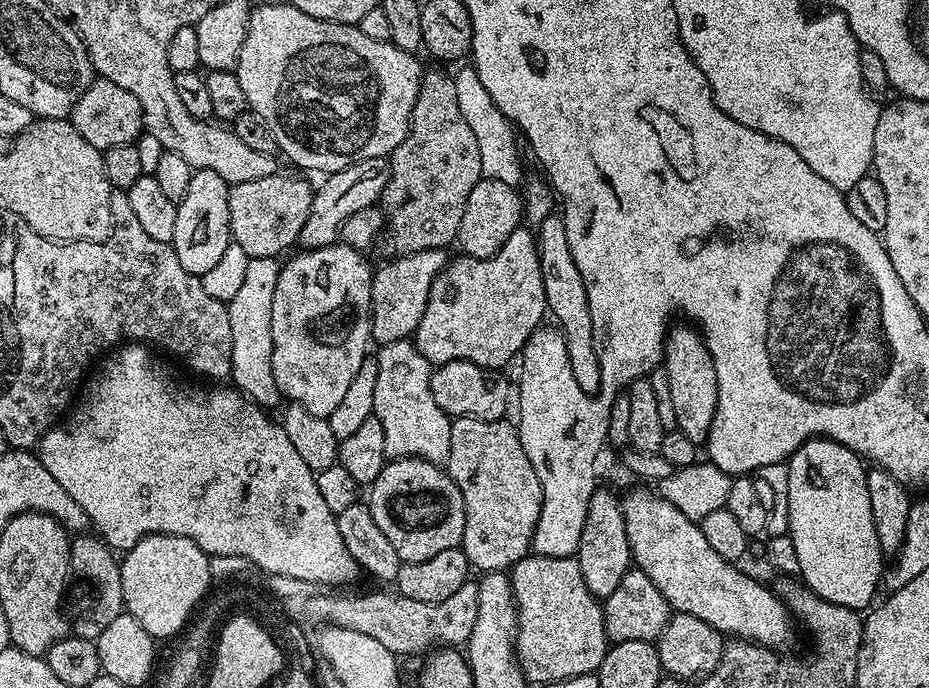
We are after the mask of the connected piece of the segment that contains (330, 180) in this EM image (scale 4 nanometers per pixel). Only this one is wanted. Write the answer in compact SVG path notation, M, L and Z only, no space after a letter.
M385 157L366 158L362 162L354 162L342 170L325 175L324 180L313 191L310 218L306 218L306 226L302 226L298 241L301 249L325 248L340 240L340 230L352 214L366 207L375 205L380 195L386 190L386 182L390 178L391 163Z

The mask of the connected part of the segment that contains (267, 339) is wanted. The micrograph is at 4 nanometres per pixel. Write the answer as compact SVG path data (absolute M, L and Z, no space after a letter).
M251 257L241 289L227 303L231 330L231 381L245 396L266 410L272 410L282 402L273 376L273 331L270 325L274 289L281 267L275 257Z

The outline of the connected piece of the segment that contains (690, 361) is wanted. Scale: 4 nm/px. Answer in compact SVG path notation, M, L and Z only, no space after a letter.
M673 327L664 346L662 370L670 378L670 402L674 406L675 431L686 434L690 442L703 445L710 434L718 410L718 374L704 338L695 327Z

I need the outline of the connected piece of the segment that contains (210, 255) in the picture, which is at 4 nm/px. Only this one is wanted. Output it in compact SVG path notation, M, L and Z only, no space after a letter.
M197 168L190 178L190 190L186 190L186 198L182 198L176 205L178 218L174 221L171 246L178 254L178 262L182 262L190 274L204 276L206 270L220 261L231 241L229 187L227 182L218 178L218 174L214 174L214 170Z

